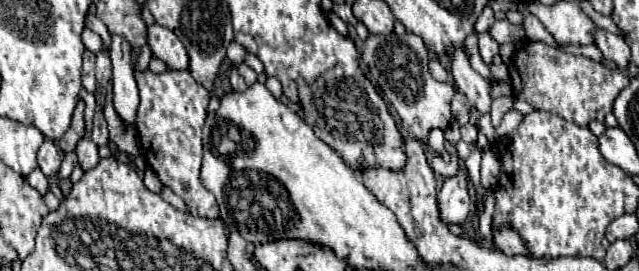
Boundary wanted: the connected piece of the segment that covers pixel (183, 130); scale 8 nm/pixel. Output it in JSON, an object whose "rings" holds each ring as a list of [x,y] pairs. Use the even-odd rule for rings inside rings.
{"rings":[[[136,69],[134,77],[140,91],[136,131],[146,161],[160,181],[186,201],[194,217],[218,219],[216,197],[204,189],[198,177],[202,165],[202,125],[206,121],[210,91],[198,85],[190,71],[166,71],[156,75],[148,69]]]}

